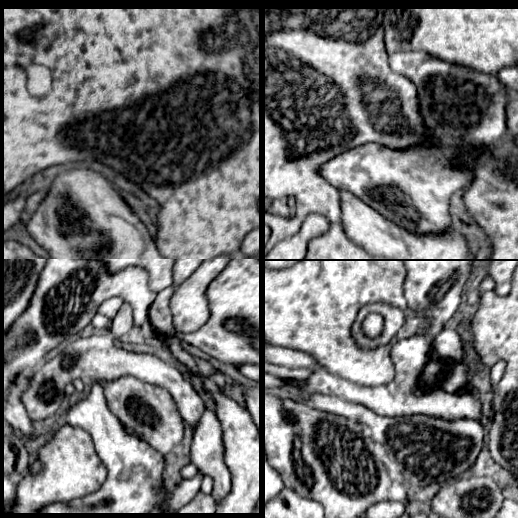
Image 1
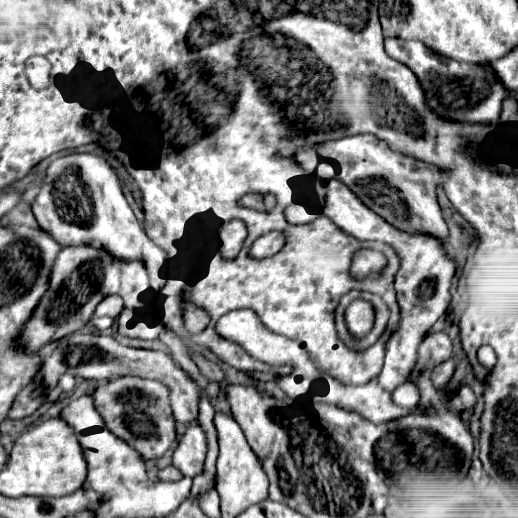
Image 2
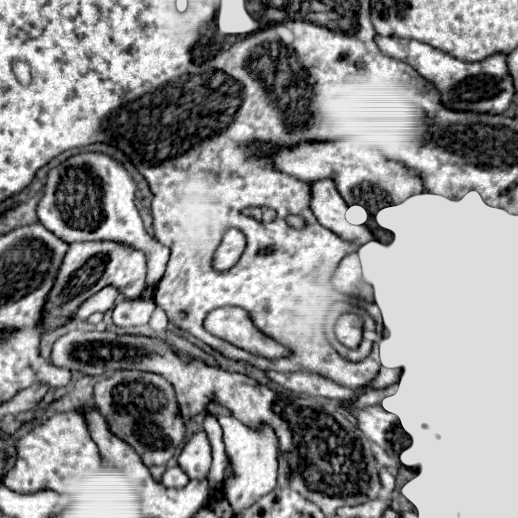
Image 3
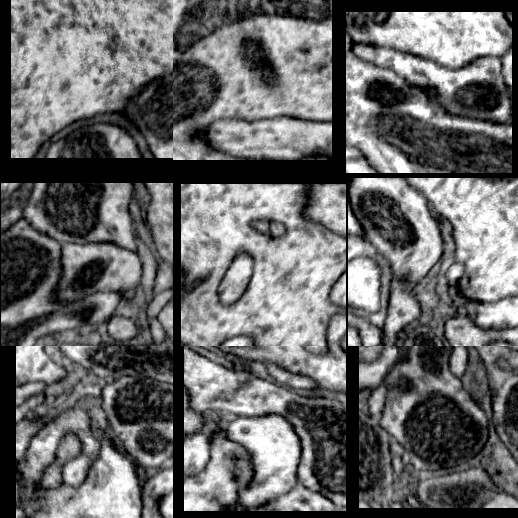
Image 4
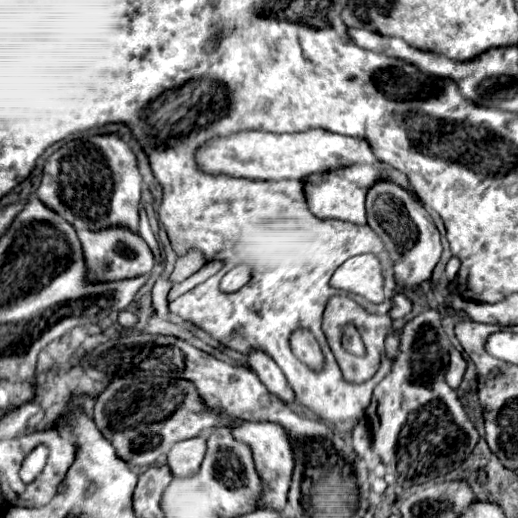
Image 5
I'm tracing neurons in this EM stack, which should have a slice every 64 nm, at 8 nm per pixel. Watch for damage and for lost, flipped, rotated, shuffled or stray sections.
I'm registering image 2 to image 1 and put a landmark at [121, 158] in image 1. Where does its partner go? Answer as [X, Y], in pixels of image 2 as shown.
[110, 145]

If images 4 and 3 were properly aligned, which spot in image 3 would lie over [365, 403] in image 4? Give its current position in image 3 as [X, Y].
[346, 409]

